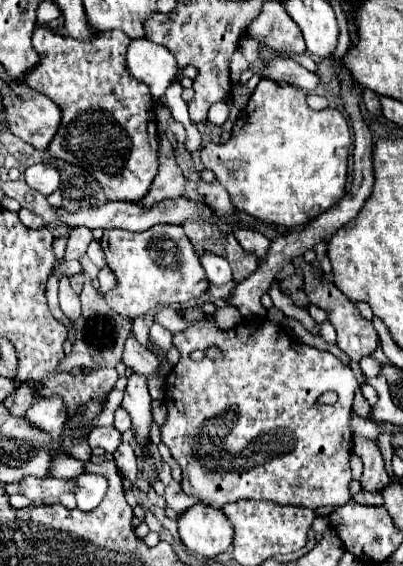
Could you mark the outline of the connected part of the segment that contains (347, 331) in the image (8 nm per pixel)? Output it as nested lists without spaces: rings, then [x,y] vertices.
[[[303,258],[297,260],[297,266],[303,270],[303,278],[305,278],[305,294],[307,298],[311,300],[311,304],[319,306],[319,308],[325,308],[329,312],[329,322],[335,326],[337,330],[337,346],[351,358],[351,360],[361,360],[363,356],[369,356],[375,352],[377,348],[377,332],[373,328],[373,324],[369,320],[365,320],[361,316],[361,312],[357,310],[357,306],[341,292],[337,290],[331,282],[323,280],[319,270],[311,264],[307,264]]]

